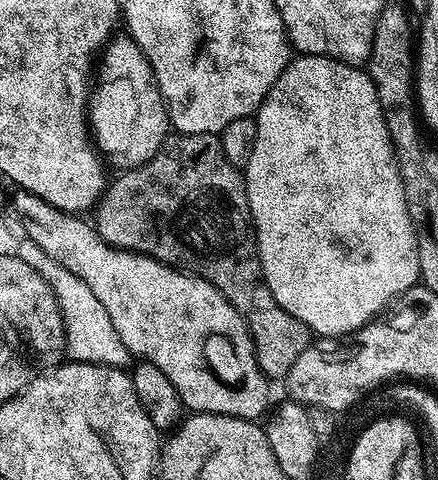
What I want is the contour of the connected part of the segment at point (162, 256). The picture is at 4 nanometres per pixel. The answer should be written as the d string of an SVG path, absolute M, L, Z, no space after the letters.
M166 134L163 145L159 145L155 157L151 157L146 163L138 167L122 170L118 175L121 176L114 183L112 180L106 186L105 190L101 193L99 202L96 204L95 212L97 211L97 219L95 218L95 226L97 232L113 247L121 247L124 251L136 251L138 255L150 255L152 259L158 259L161 263L168 263L170 267L178 268L191 275L198 275L200 279L206 279L208 283L215 285L215 289L223 291L233 306L238 308L245 317L245 323L249 326L249 332L253 338L253 348L265 378L270 381L276 381L276 379L284 380L289 374L291 365L295 365L295 361L299 361L299 353L303 353L303 349L309 347L311 332L307 325L303 325L303 321L291 317L291 313L287 313L287 309L283 309L283 305L279 305L279 301L275 301L271 289L265 284L263 269L259 261L259 253L257 252L257 232L253 229L253 218L251 217L251 209L247 201L247 193L245 192L245 176L238 168L231 165L231 161L227 161L227 153L223 153L220 134Z

